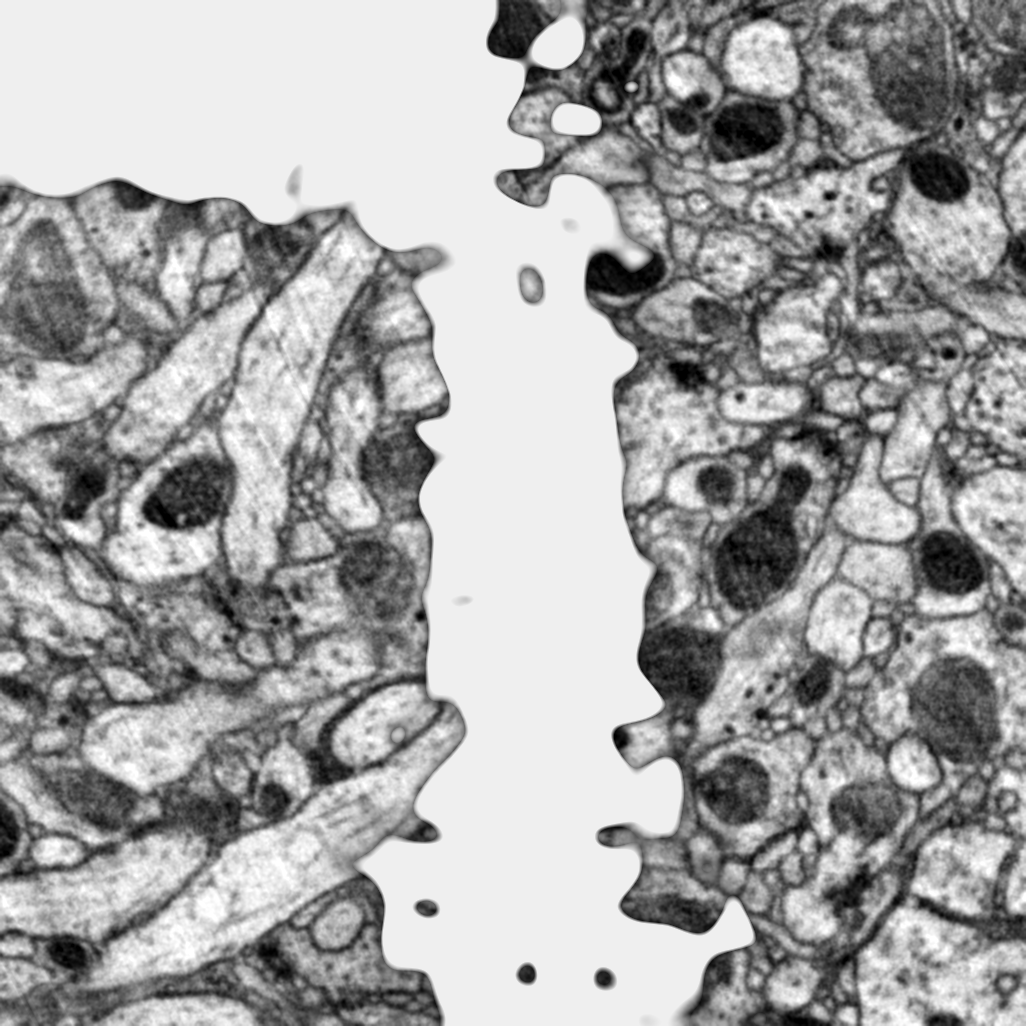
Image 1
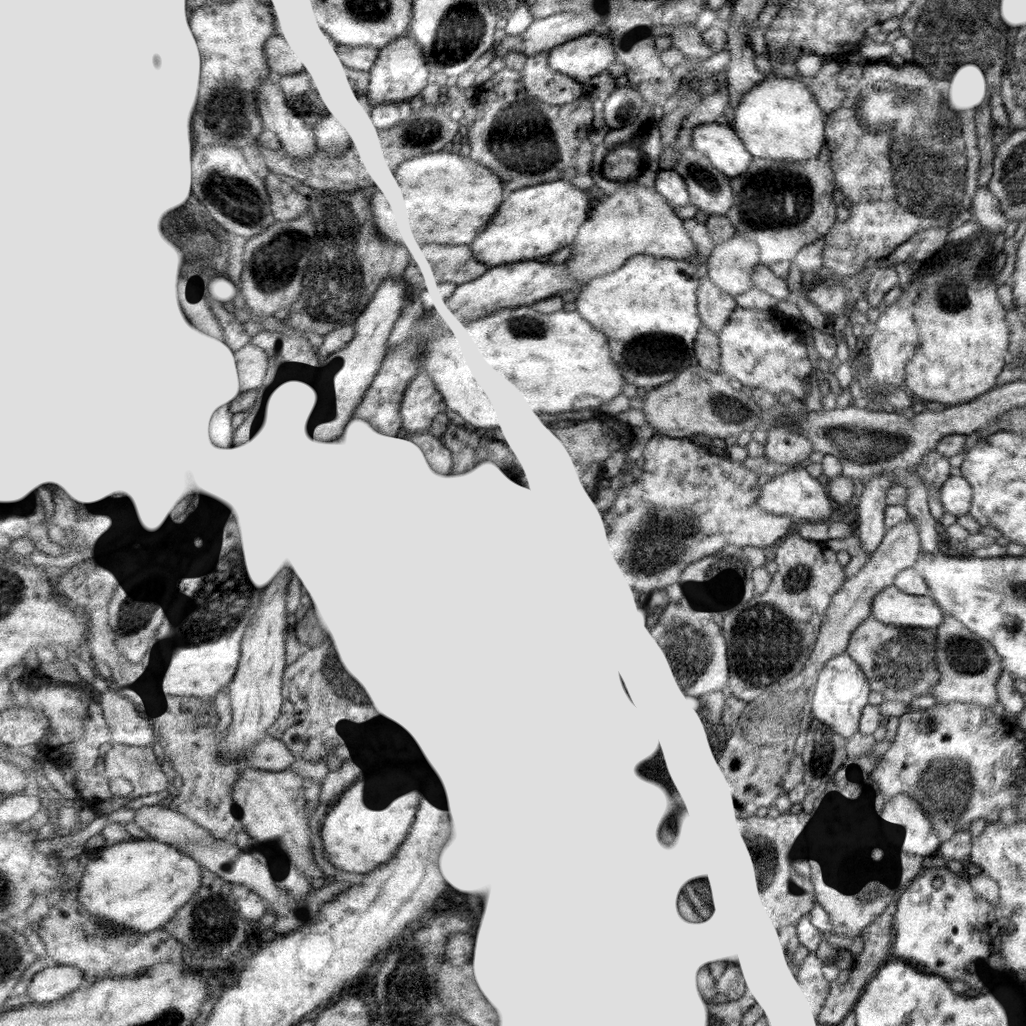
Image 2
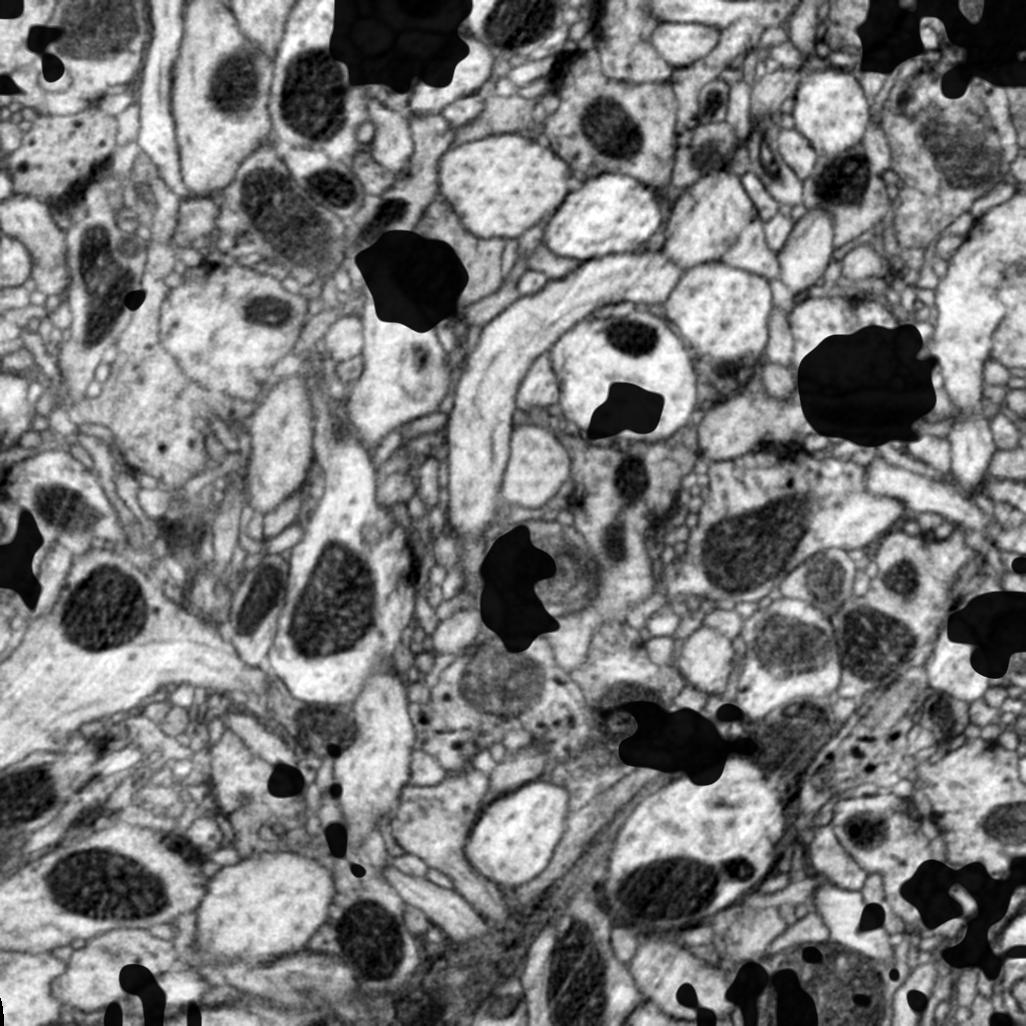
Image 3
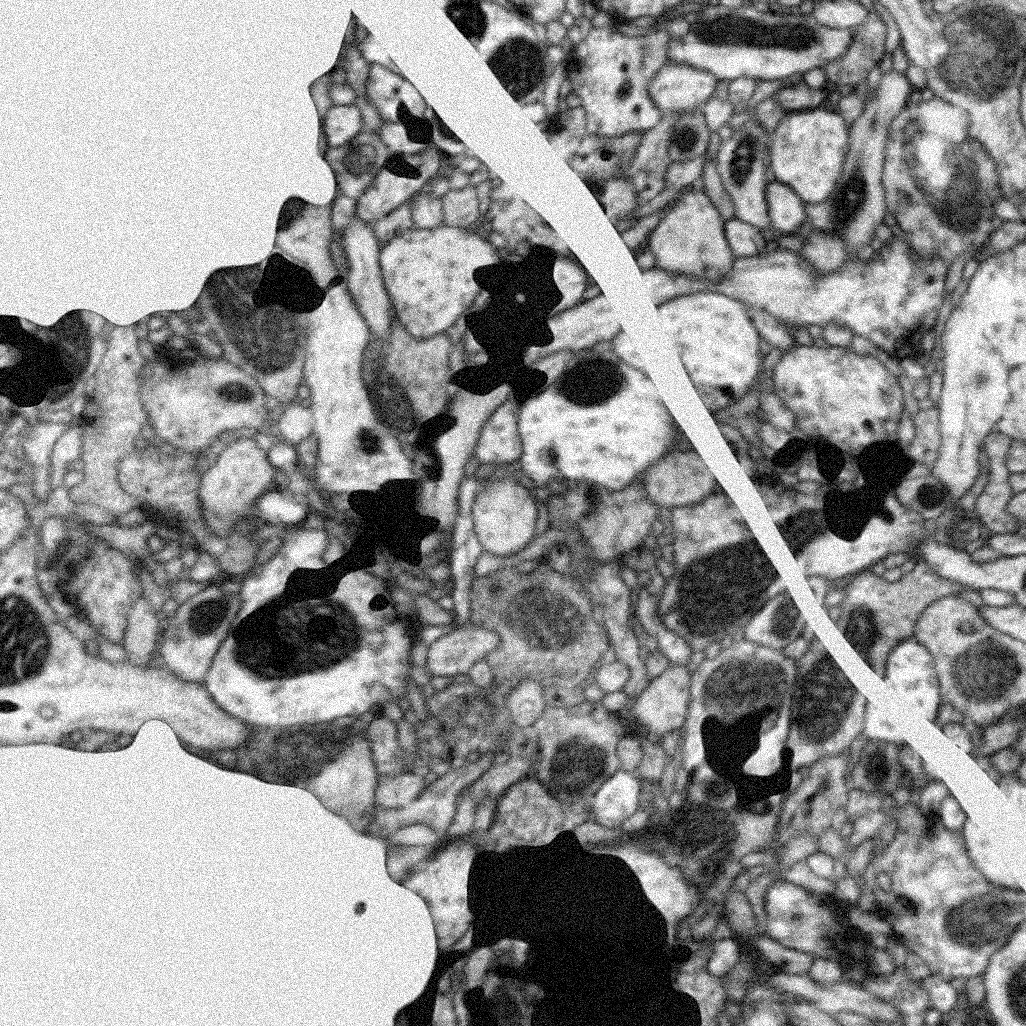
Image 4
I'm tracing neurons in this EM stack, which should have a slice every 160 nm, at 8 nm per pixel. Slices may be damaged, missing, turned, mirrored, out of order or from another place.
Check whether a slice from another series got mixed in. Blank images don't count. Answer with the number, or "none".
none

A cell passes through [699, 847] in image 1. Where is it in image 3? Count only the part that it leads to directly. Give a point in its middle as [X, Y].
[826, 855]

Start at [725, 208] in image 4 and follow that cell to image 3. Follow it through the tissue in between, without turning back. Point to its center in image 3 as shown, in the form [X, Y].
[738, 112]

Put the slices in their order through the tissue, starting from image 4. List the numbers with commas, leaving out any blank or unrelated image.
4, 3, 2, 1

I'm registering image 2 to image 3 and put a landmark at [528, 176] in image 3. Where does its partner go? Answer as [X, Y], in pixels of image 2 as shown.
[446, 196]

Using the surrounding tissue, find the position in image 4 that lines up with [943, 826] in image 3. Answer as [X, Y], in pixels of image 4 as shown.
[894, 928]

